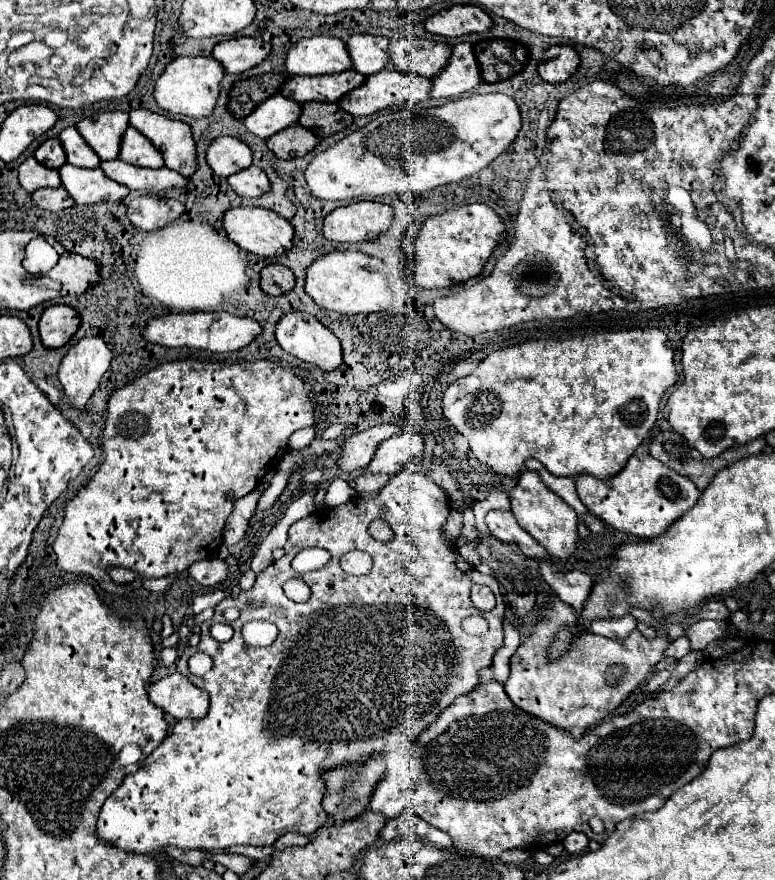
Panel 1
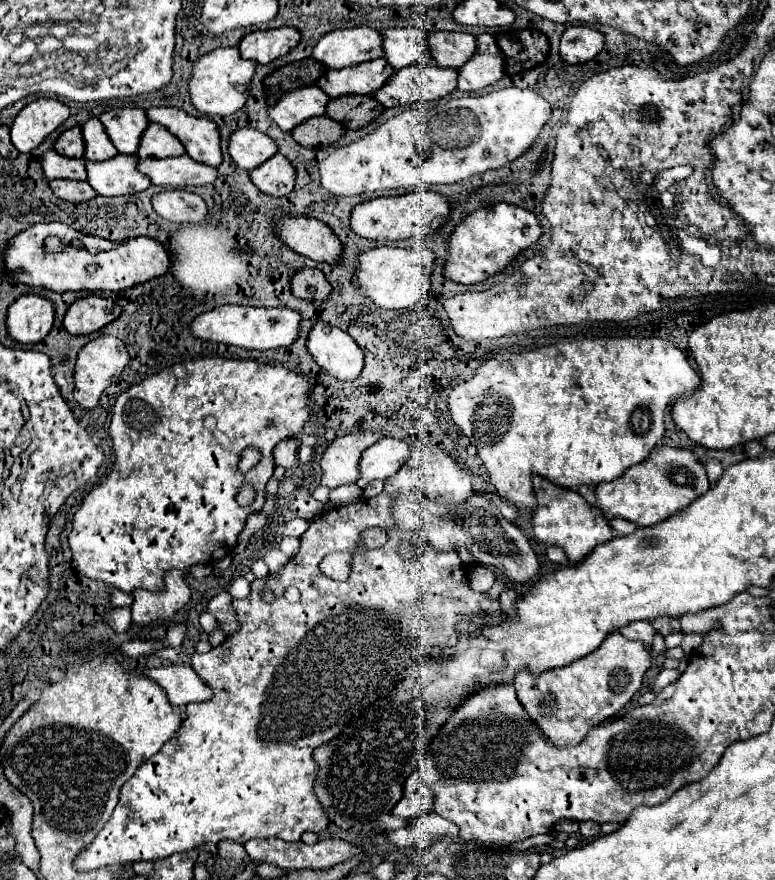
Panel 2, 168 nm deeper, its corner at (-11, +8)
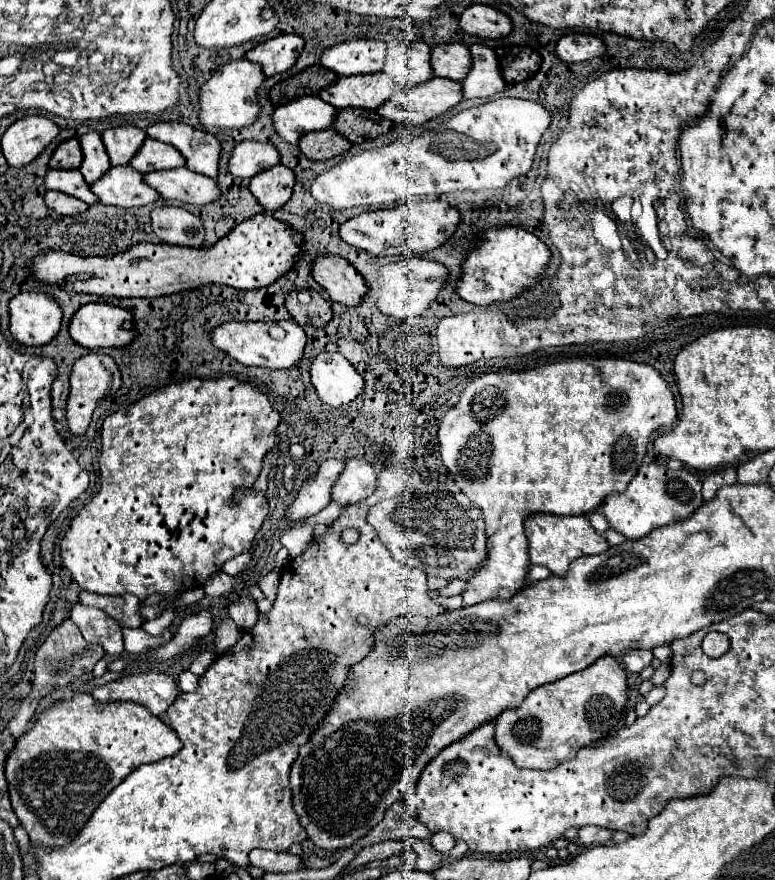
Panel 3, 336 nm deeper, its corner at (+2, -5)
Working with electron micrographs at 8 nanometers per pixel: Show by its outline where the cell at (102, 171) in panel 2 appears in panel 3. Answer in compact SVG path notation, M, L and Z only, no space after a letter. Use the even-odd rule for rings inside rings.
M129 165L111 167L101 179L91 183L89 187L103 205L139 207L159 199L159 193L145 185L143 175L139 171L133 171Z

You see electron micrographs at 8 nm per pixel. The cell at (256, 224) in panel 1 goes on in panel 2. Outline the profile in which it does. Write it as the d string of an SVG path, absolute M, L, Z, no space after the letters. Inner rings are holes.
M292 216L292 218L280 218L278 226L280 226L278 236L294 252L308 256L314 262L340 264L344 246L334 236L334 232L320 220Z

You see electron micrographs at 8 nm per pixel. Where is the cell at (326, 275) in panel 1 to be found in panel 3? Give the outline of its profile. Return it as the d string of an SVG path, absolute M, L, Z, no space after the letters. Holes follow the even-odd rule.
M421 257L401 259L401 261L385 265L381 269L379 281L381 281L383 295L377 297L375 305L379 307L379 311L387 311L387 317L395 317L395 319L409 319L409 317L423 315L423 311L437 297L445 279L447 279L447 269L441 263L427 261L427 259L421 259Z

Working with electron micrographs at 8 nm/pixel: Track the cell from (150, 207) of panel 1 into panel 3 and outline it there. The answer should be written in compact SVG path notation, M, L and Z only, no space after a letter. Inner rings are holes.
M157 207L151 211L153 231L163 243L181 247L201 247L203 243L203 223L197 215L181 207Z

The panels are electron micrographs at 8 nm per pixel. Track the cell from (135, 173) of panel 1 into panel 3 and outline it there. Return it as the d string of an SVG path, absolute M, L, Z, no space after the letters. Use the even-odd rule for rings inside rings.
M187 167L171 171L153 171L143 177L143 181L153 187L163 199L177 199L193 205L207 205L219 197L219 187L215 179L191 173Z

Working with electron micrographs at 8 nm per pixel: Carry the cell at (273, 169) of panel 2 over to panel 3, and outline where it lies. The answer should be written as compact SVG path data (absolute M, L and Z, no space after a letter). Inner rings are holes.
M275 165L251 177L249 191L267 213L273 213L291 199L293 185L295 185L295 175L287 167Z

